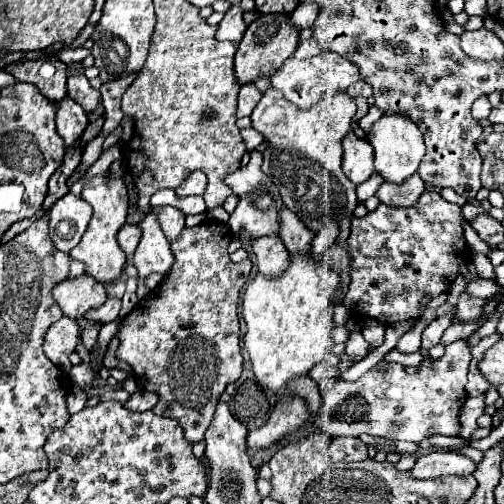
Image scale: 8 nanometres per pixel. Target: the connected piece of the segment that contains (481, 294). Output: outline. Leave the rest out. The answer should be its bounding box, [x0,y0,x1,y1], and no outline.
[466,278,500,298]

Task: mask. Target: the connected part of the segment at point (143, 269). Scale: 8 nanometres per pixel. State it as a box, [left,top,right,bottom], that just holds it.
[134,212,174,278]

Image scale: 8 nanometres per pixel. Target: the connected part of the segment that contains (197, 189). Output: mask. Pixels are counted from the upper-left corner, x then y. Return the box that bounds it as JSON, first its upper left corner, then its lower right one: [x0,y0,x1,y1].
[176,170,208,198]

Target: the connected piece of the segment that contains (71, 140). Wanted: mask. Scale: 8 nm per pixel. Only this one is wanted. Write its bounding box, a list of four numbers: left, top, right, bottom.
[56,96,88,148]

